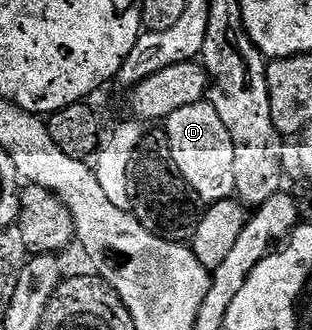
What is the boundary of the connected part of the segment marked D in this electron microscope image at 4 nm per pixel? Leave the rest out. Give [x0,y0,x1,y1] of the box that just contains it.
[163,100,236,202]

